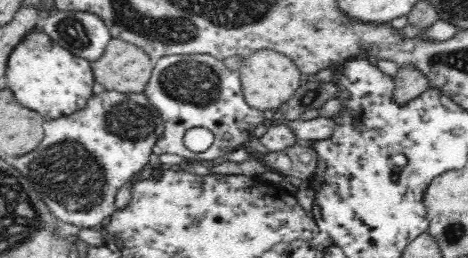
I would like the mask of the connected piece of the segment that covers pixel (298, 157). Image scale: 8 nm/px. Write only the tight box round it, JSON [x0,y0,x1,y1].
[268,145,317,180]

